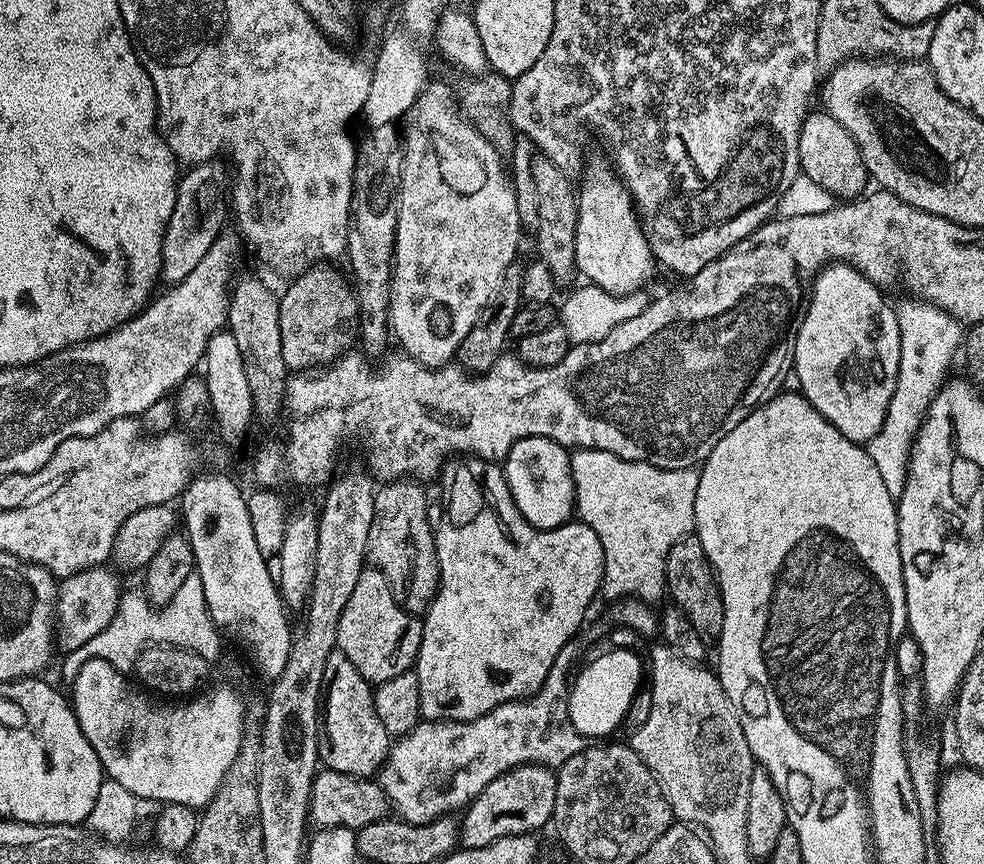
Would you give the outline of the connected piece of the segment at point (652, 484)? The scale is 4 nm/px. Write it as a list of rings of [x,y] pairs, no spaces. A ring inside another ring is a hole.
[[[578,448],[570,457],[572,478],[576,487],[575,515],[579,523],[590,526],[590,530],[598,534],[598,542],[602,542],[604,573],[600,591],[603,599],[619,602],[631,598],[640,600],[643,604],[659,605],[659,600],[666,596],[664,575],[670,546],[674,546],[674,542],[689,535],[696,527],[694,502],[698,498],[700,468],[666,470],[648,462],[618,458],[597,448]]]

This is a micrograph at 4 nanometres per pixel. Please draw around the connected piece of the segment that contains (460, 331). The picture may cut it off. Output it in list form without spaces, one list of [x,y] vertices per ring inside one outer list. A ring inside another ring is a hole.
[[[429,82],[420,91],[416,101],[410,106],[410,110],[403,118],[402,143],[402,170],[400,171],[400,194],[396,198],[398,206],[398,226],[396,227],[396,241],[394,242],[394,254],[392,255],[392,293],[390,294],[390,330],[394,340],[401,344],[403,355],[414,358],[419,364],[427,368],[439,368],[451,361],[459,353],[460,343],[465,332],[470,331],[474,322],[478,322],[478,314],[490,302],[490,294],[498,290],[498,282],[502,282],[502,274],[506,274],[506,266],[510,266],[517,259],[516,247],[520,244],[522,229],[519,222],[519,208],[515,202],[515,190],[506,164],[502,161],[501,153],[495,146],[474,127],[469,120],[464,118],[458,103],[457,93],[448,84],[435,84]],[[416,116],[424,116],[424,124],[412,124]]]

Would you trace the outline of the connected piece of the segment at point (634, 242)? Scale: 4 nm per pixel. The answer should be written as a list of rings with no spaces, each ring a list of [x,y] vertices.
[[[592,164],[589,168],[587,165],[582,172],[584,185],[578,188],[574,238],[576,272],[584,275],[587,283],[597,284],[610,294],[627,296],[630,292],[641,291],[658,265],[644,231],[640,229],[640,218],[636,215],[632,195],[625,188],[624,181],[605,164]]]

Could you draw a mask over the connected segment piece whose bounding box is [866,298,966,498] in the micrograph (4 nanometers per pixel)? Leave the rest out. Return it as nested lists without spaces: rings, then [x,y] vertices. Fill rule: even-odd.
[[[919,298],[907,299],[895,305],[900,331],[900,361],[894,398],[890,398],[882,430],[878,430],[878,434],[874,434],[874,438],[866,445],[870,458],[874,458],[874,466],[878,466],[882,483],[886,485],[886,490],[890,490],[893,498],[900,497],[906,486],[908,455],[912,452],[912,443],[916,440],[937,389],[949,375],[948,363],[955,352],[957,355],[961,351],[966,335],[965,325],[938,306]]]

